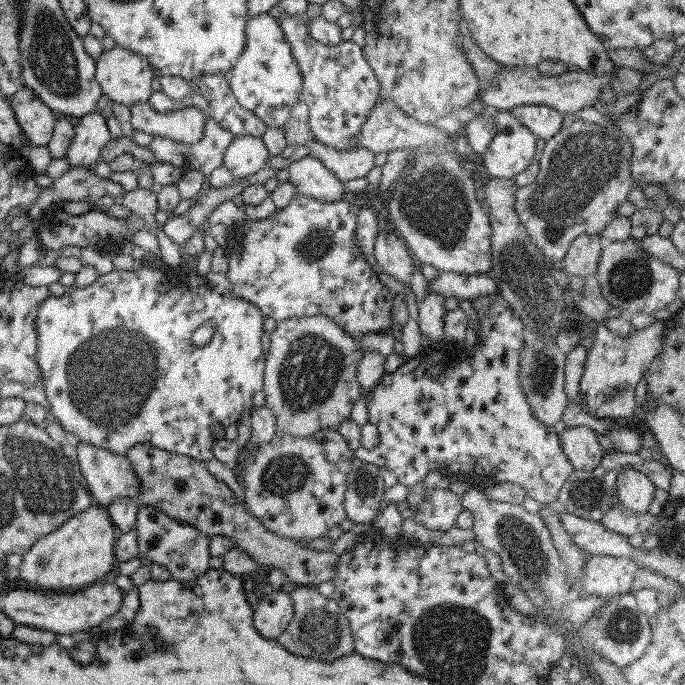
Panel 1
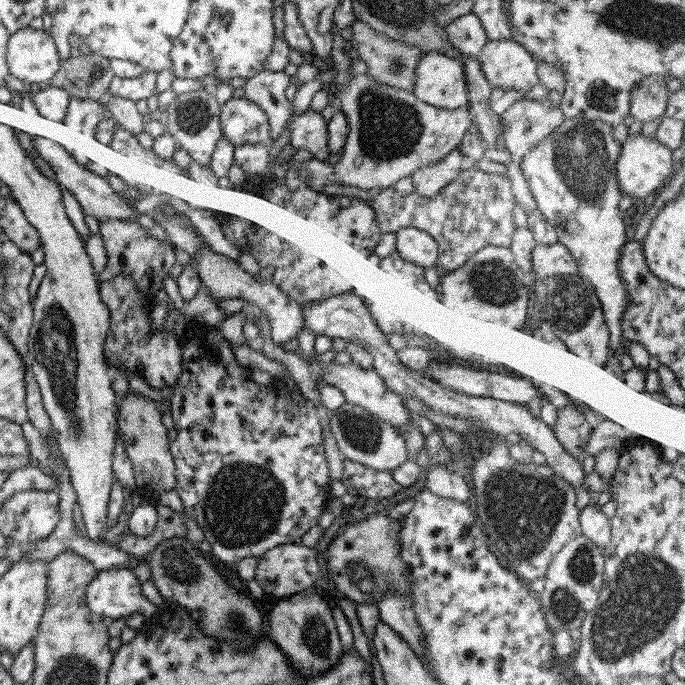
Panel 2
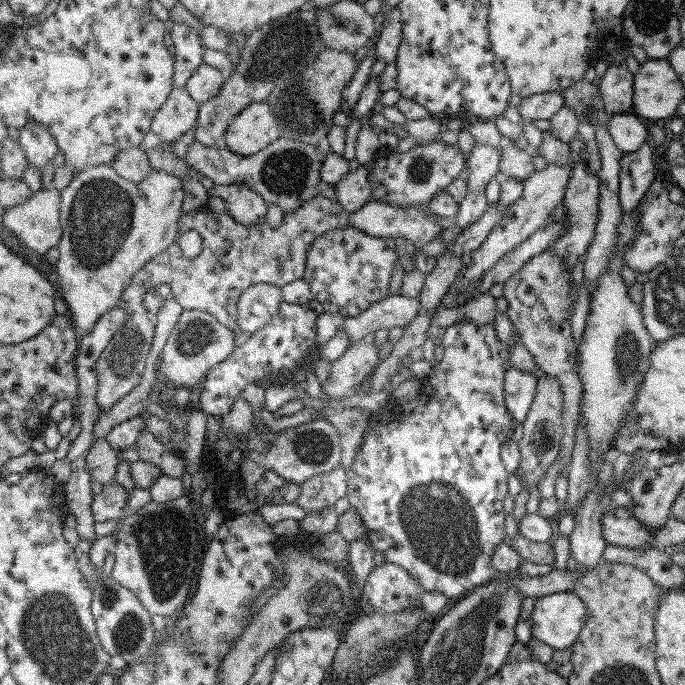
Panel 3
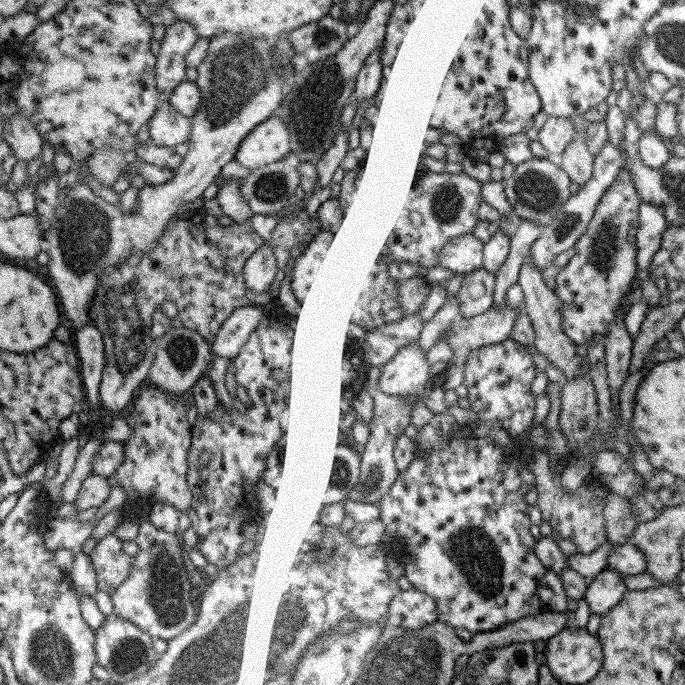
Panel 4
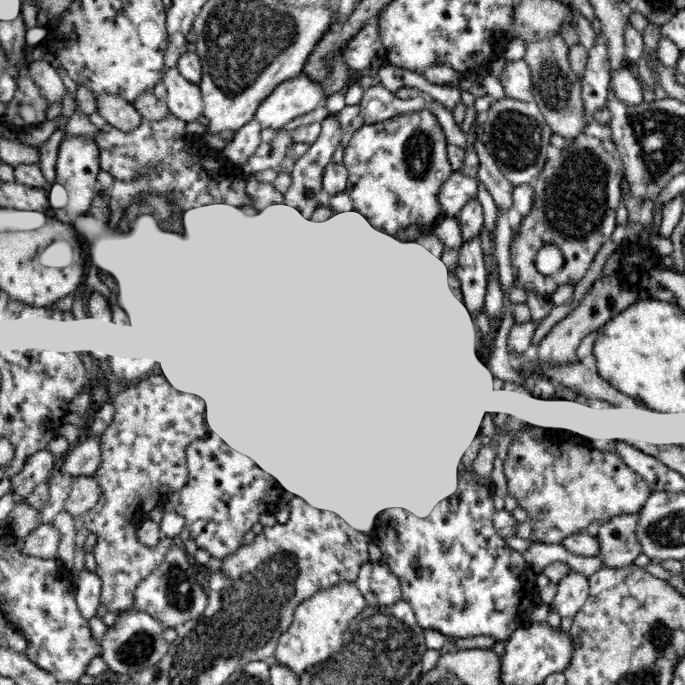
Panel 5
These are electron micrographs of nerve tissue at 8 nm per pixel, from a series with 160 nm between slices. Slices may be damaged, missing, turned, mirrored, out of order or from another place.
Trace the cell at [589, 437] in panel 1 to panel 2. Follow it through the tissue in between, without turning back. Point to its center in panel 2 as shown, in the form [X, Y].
[571, 429]

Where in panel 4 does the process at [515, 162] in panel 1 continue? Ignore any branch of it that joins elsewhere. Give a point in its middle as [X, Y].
[269, 144]

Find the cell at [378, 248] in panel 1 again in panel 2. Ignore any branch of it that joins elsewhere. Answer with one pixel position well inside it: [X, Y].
[410, 244]

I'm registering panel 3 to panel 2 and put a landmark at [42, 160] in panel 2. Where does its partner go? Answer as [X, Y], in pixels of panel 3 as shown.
[630, 179]

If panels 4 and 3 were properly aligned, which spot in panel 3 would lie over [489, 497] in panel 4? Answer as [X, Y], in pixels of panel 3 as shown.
[460, 466]

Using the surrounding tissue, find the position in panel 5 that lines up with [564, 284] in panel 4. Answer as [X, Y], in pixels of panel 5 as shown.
[540, 236]

